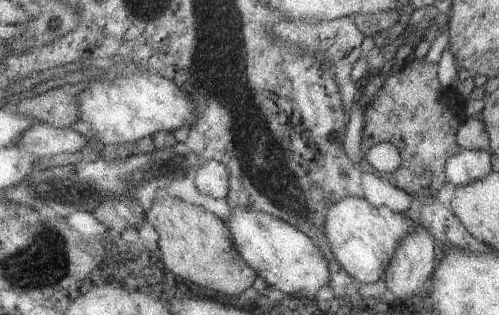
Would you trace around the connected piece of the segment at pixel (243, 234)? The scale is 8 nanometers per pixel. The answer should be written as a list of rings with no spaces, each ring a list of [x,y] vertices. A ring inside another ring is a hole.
[[[234,207],[231,211],[231,216],[224,222],[231,231],[233,247],[256,276],[265,281],[268,292],[288,294],[292,299],[314,299],[318,288],[327,286],[327,260],[305,234],[283,220],[254,209]]]

